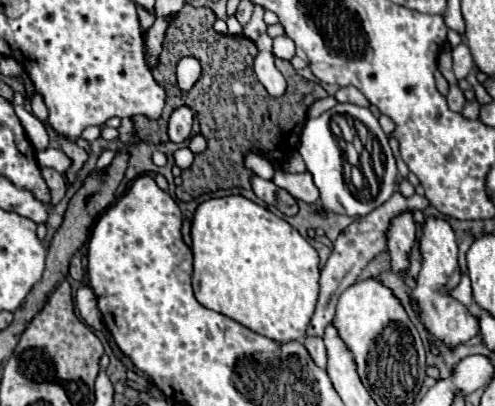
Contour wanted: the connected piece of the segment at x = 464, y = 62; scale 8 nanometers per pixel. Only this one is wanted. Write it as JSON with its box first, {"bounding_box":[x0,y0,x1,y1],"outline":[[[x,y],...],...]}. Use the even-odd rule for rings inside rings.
{"bounding_box":[452,43,474,79],"outline":[[[460,43],[452,49],[452,59],[454,59],[454,73],[458,79],[464,79],[470,73],[470,69],[474,67],[470,49],[464,43]]]}

